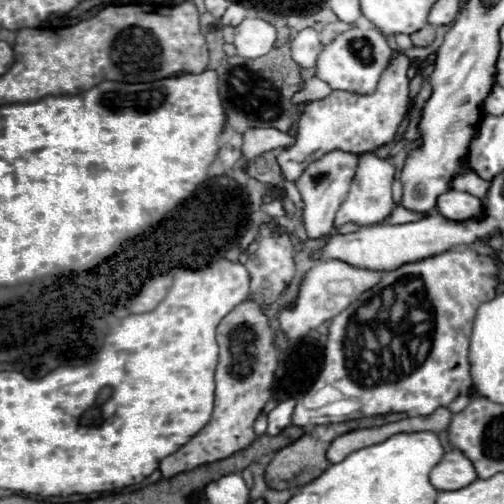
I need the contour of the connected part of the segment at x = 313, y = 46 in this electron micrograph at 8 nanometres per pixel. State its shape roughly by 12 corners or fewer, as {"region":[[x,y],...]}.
{"region":[[305,28],[293,38],[291,56],[313,68],[323,44],[319,32]]}

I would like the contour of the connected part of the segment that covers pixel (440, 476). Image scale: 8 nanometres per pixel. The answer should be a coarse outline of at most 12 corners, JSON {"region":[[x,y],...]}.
{"region":[[459,450],[447,452],[431,470],[441,492],[465,488],[477,476]]}

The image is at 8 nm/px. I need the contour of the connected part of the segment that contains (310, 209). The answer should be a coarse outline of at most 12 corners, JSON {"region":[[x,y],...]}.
{"region":[[335,150],[295,182],[309,238],[331,234],[357,168]]}

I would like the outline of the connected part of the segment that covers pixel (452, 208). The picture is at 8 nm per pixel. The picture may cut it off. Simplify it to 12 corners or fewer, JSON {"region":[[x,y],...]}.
{"region":[[457,190],[437,198],[435,210],[449,220],[479,218],[483,200]]}

